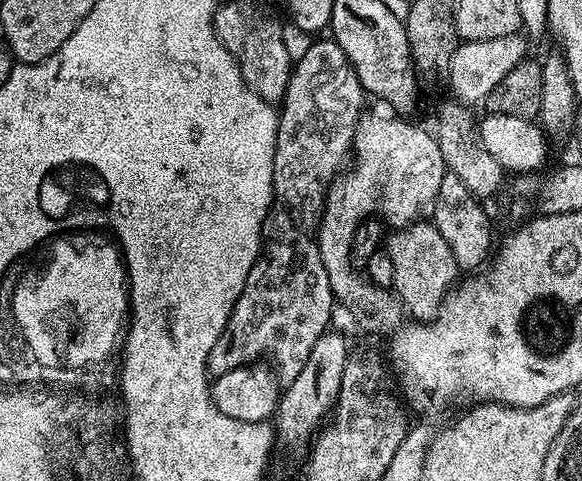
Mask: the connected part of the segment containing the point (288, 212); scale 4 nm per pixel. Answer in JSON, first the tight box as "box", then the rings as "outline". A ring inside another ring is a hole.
{"box":[206,39,368,385],"outline":[[[315,39],[308,54],[293,65],[286,95],[280,101],[276,152],[272,162],[274,201],[262,230],[262,250],[248,274],[248,282],[244,282],[244,290],[240,290],[240,298],[236,298],[236,306],[232,306],[232,314],[220,338],[216,338],[216,346],[212,346],[206,355],[206,371],[214,378],[228,374],[228,370],[270,358],[266,356],[274,356],[272,364],[279,385],[296,382],[296,374],[300,374],[304,362],[308,362],[316,338],[331,327],[330,315],[336,309],[336,301],[332,286],[328,286],[328,270],[324,270],[324,262],[320,262],[318,221],[322,219],[327,187],[338,179],[351,159],[354,128],[367,107],[368,94],[362,88],[360,78],[356,78],[356,70],[348,62],[344,50],[340,50],[334,39],[325,39]]]}

